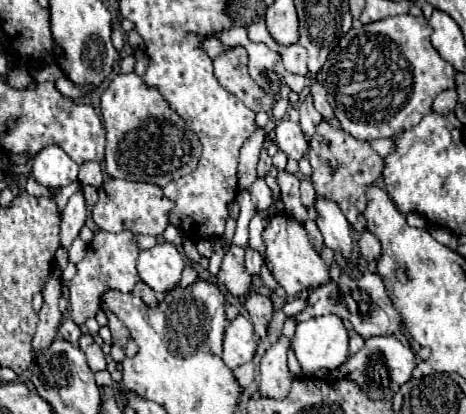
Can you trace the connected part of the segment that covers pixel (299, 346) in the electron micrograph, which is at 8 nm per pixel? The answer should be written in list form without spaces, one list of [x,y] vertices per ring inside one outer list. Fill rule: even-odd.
[[[318,316],[304,320],[296,326],[296,334],[292,338],[292,348],[296,352],[296,358],[302,366],[302,372],[312,376],[318,370],[336,370],[342,362],[348,358],[348,330],[344,328],[342,320],[338,316]]]

